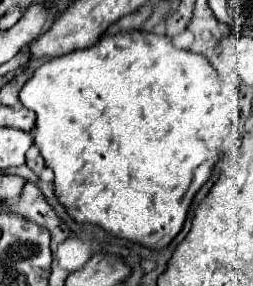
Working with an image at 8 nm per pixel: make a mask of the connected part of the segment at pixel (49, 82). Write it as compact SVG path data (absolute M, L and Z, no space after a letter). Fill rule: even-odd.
M128 31L120 35L102 35L100 41L88 49L74 51L62 57L54 57L40 65L36 73L28 79L28 83L20 91L20 101L26 109L36 113L36 137L34 145L40 149L40 155L56 175L54 179L54 193L58 203L66 209L66 213L78 225L98 225L110 237L120 237L132 243L140 243L148 249L160 251L170 245L170 241L180 233L192 197L196 191L206 183L210 171L218 159L218 147L222 139L230 133L230 99L222 95L222 81L218 79L214 67L208 63L206 57L198 53L190 53L184 49L176 49L166 35L152 35L146 31Z

